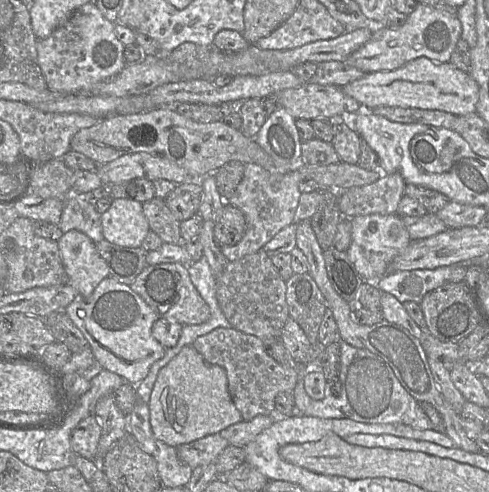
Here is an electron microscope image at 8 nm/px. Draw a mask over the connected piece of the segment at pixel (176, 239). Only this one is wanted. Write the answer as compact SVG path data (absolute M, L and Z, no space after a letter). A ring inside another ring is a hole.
M154 197L143 203L143 213L150 230L155 232L164 243L182 244L180 221L173 215L165 199Z

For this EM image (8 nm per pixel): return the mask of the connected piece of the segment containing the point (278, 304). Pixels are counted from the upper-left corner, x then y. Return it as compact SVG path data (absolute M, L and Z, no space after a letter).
M262 250L236 261L228 261L221 275L216 275L219 306L233 328L260 339L280 338L289 319L286 282Z

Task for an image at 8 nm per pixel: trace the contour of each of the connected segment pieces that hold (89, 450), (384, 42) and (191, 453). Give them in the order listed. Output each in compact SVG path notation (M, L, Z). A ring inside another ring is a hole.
M91 415L73 429L71 434L71 448L77 456L96 460L97 447L102 435L100 421L95 415Z
M419 3L399 28L373 25L372 38L344 62L364 73L392 71L419 57L447 63L461 39L461 34L462 25L456 15Z
M220 433L205 436L176 448L178 458L192 469L213 463L220 453L229 445Z

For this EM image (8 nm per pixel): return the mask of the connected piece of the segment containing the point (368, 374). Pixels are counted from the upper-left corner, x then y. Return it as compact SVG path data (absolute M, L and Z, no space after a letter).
M340 341L341 360L337 392L325 386L322 400L312 399L305 391L303 375L293 389L296 414L325 419L350 419L367 424L405 424L419 430L435 430L434 424L401 385L393 369L378 355Z

